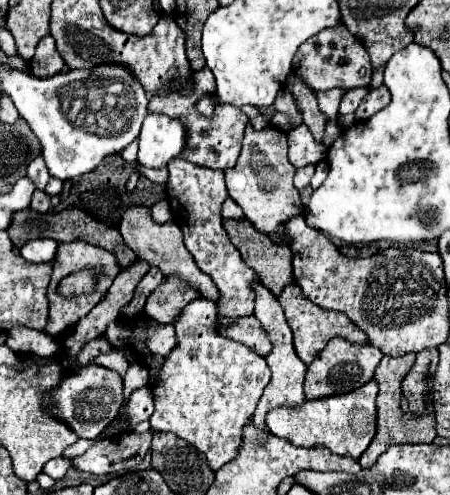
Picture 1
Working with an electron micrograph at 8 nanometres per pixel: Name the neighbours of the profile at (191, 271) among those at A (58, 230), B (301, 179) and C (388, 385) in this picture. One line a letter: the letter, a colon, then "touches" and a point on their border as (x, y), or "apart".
A: touches (126, 244)
B: apart
C: apart

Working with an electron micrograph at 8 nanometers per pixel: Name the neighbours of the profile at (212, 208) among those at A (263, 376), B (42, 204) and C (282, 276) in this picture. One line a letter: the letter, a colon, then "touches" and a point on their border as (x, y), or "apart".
A: touches (216, 317)
B: apart
C: touches (240, 252)

